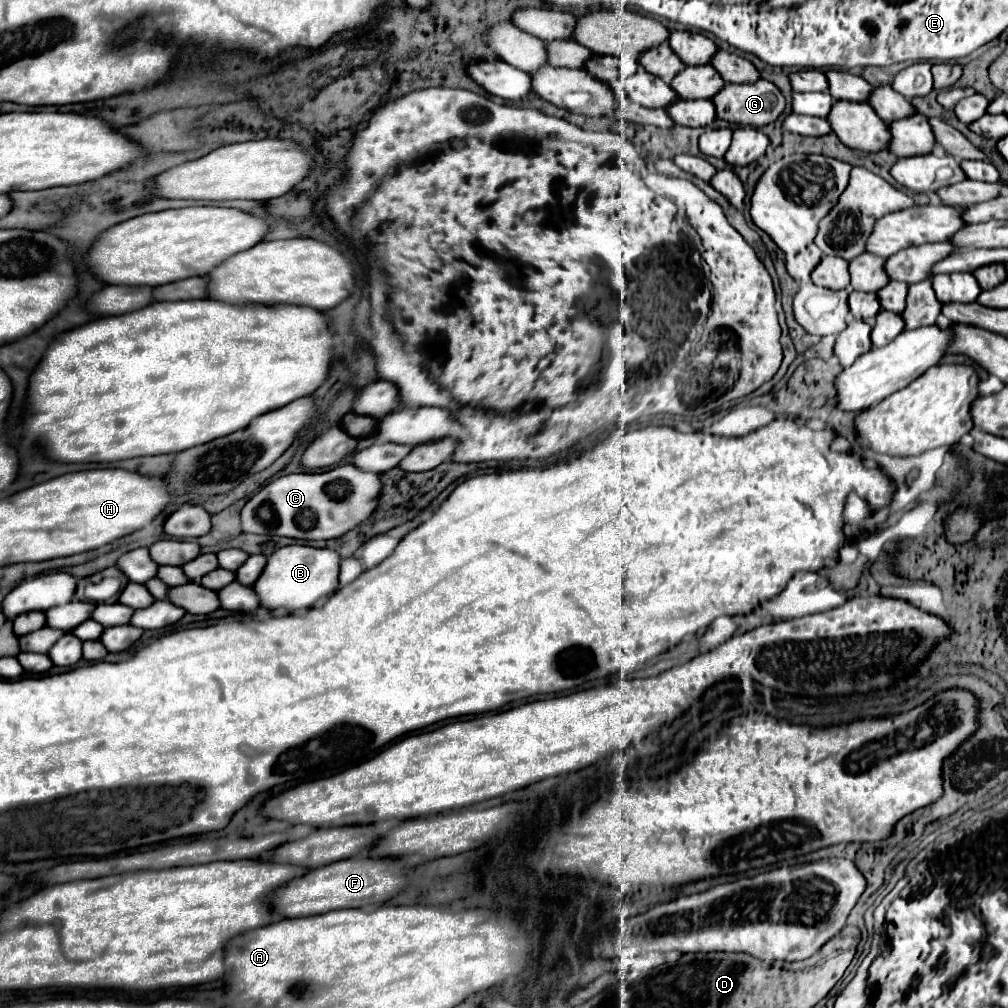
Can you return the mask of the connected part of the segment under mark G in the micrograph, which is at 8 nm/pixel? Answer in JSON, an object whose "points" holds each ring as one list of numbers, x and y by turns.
{"points":[[757,80,755,84,725,84,711,102,717,118,755,128,775,122,785,108,785,98,769,80]]}

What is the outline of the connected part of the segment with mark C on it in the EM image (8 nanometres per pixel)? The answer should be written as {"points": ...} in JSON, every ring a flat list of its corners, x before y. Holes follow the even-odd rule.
{"points":[[351,464,337,466,321,474,287,474,267,486,263,486,241,510,241,528,243,532,253,534,271,534,271,536,289,536,297,540,329,540,339,538,347,530,355,528,377,506,381,480,379,474,363,472],[341,500,353,500,353,510,347,510,347,520,339,522,333,514,333,508]]}

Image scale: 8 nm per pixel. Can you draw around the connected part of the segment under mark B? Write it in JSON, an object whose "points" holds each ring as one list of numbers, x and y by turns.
{"points":[[285,546,275,550,259,580,253,584,259,602,267,610,285,608,289,612,311,608,317,600,333,594,339,584,339,554,329,548,311,548,311,546]]}

